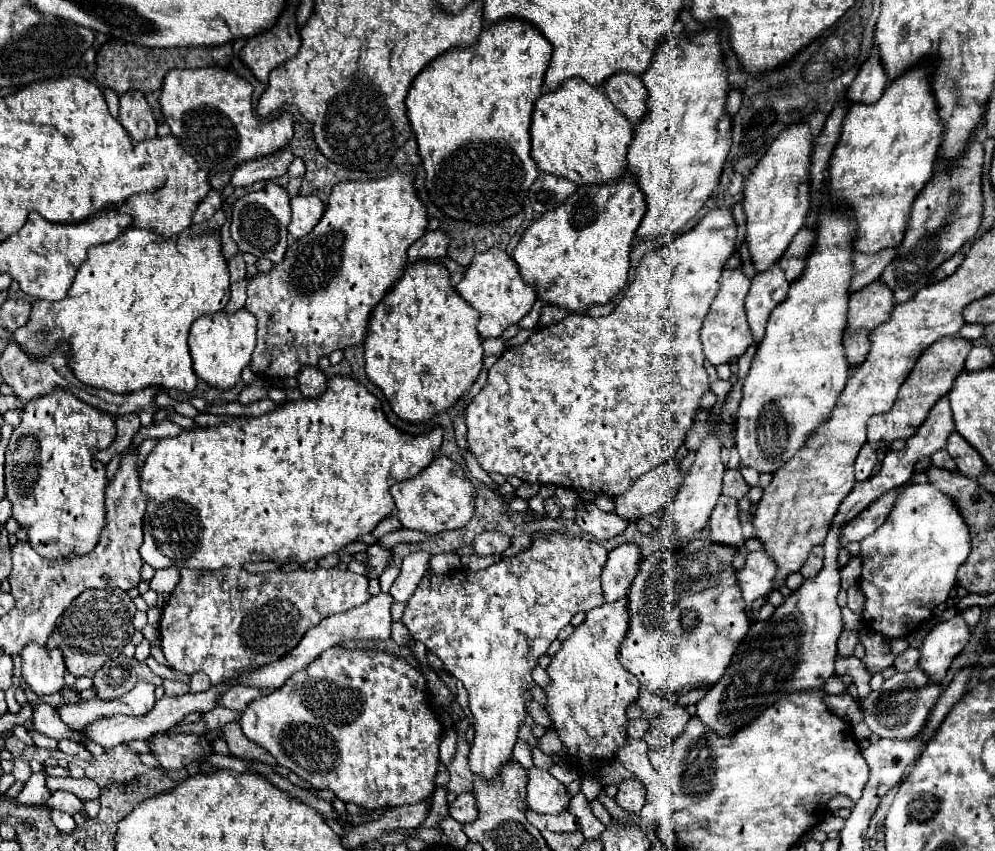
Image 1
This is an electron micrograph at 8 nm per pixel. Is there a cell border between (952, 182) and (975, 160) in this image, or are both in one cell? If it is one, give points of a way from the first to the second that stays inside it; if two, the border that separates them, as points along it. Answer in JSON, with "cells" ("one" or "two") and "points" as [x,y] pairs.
{"cells":"one","points":[[968,175]]}

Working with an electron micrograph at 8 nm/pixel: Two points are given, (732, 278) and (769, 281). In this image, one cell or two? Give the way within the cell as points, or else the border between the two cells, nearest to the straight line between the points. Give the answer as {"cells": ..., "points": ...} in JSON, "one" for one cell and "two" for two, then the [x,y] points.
{"cells":"two","points":[[752,280],[751,288],[749,289],[747,296],[745,297],[745,309],[747,314],[747,321],[749,322],[753,334],[754,343]]}

